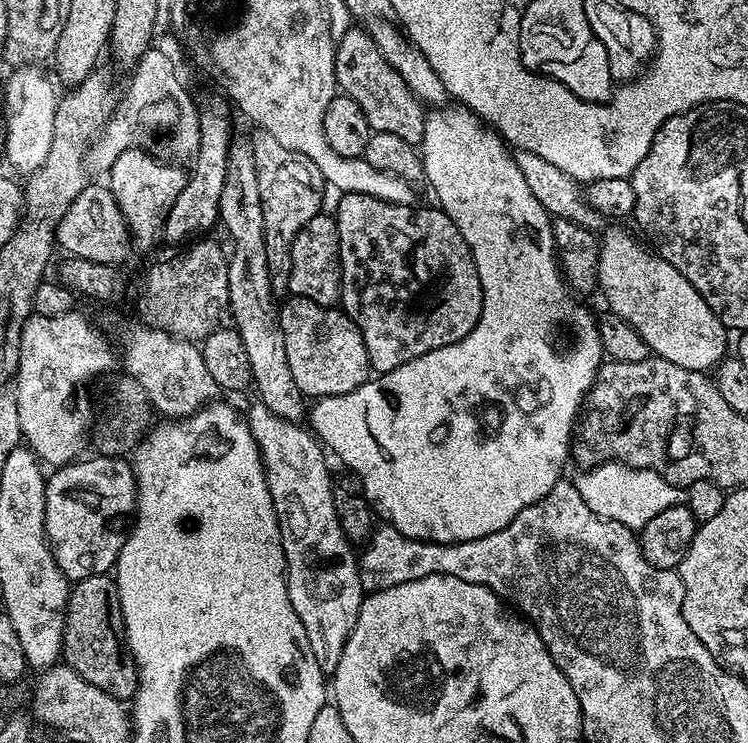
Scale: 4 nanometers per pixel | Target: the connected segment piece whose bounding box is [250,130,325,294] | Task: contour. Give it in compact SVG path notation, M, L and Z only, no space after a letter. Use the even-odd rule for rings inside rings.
M256 130L253 133L250 143L254 150L258 194L262 202L266 262L272 275L272 291L280 294L288 286L292 269L292 243L298 230L302 230L310 218L321 215L321 191L325 183L318 166L314 166L310 158L294 150L286 150L286 146L282 146L282 142L268 132Z

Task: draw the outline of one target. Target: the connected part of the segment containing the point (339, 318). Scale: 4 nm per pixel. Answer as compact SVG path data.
M289 295L287 299L278 308L280 329L286 342L286 362L290 362L290 374L294 374L301 396L350 394L350 390L365 384L370 379L368 355L351 318L339 307L318 306L310 298Z

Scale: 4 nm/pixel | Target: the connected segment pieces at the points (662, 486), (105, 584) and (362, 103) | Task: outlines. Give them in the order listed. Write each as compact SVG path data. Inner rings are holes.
M609 462L598 464L580 475L584 476L575 477L574 483L586 506L590 506L594 514L622 522L622 526L633 530L646 526L654 514L662 514L664 508L681 503L686 496L685 489L666 482L663 474L651 468L625 468L622 464Z
M111 575L91 576L71 585L64 623L63 663L69 664L90 686L106 690L115 700L131 701L140 686L136 664L126 647L124 619L116 581Z
M352 26L339 37L336 46L336 87L362 108L372 132L395 134L402 142L419 146L424 137L426 108L412 93L383 53L375 45L370 34L359 26Z

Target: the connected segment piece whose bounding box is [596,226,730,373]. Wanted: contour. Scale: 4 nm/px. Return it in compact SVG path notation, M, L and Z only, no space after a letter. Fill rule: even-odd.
M624 226L612 227L616 228L609 227L600 240L596 274L599 291L604 291L608 299L607 307L630 322L630 326L642 334L649 353L659 359L695 372L707 373L715 369L725 359L729 329L716 317L714 310L706 306L702 294L698 294L670 262L643 243L640 245L626 229L620 228Z

